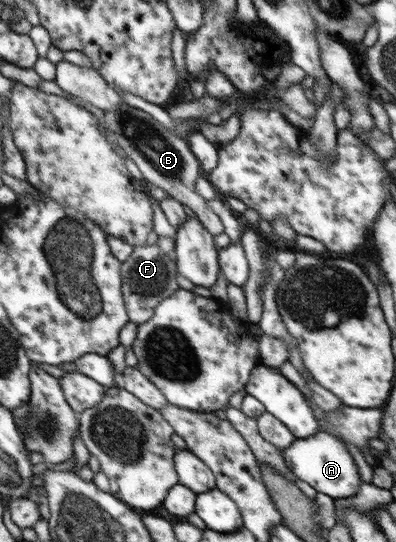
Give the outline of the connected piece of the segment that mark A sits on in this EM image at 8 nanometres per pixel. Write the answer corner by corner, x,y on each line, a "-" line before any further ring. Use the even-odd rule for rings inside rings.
320,430
316,435
295,440
283,450
284,461
298,479
306,481
317,492
329,495
334,500
353,496
359,491
363,481
358,467
346,445
328,432

